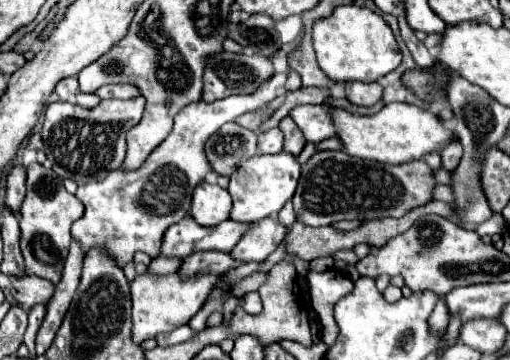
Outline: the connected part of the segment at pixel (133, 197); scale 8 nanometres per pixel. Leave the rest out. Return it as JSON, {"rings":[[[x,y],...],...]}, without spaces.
{"rings":[[[275,74],[251,95],[233,95],[213,104],[201,100],[185,106],[175,116],[171,134],[151,152],[141,168],[131,172],[117,168],[117,172],[111,172],[101,182],[81,184],[75,196],[85,204],[85,214],[71,226],[71,238],[81,244],[83,254],[91,248],[105,248],[119,268],[133,262],[133,254],[137,250],[157,258],[161,254],[161,236],[171,224],[185,218],[191,208],[191,194],[195,186],[205,180],[207,172],[211,172],[209,160],[203,152],[205,140],[223,124],[233,122],[237,116],[277,98],[285,86],[285,78],[287,74]]]}

